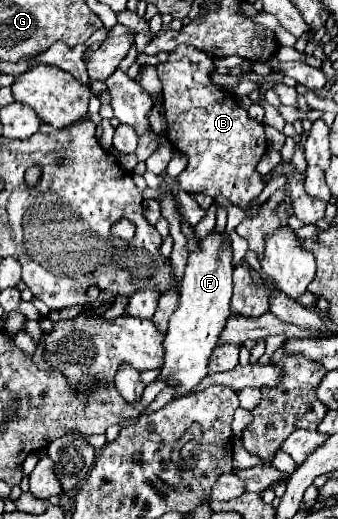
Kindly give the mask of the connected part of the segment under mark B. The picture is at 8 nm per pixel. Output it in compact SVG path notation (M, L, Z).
M176 47L174 53L170 53L168 61L158 63L156 69L158 69L158 79L162 81L164 115L168 121L166 139L174 143L174 147L186 153L188 157L188 165L184 173L178 177L182 189L190 195L196 193L204 193L210 197L222 195L236 207L248 207L250 201L254 201L264 189L264 181L256 173L256 163L262 159L262 155L268 149L268 141L264 137L264 125L250 119L248 111L242 109L228 91L218 89L212 83L210 75L214 71L214 61L210 55L198 51L196 47Z

